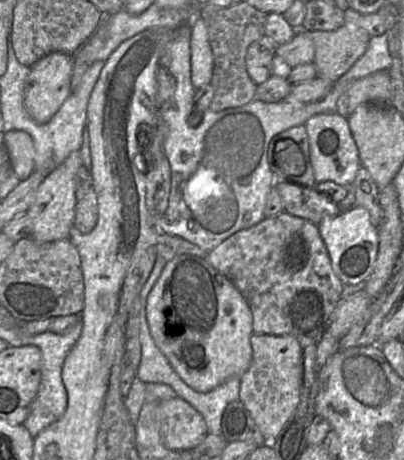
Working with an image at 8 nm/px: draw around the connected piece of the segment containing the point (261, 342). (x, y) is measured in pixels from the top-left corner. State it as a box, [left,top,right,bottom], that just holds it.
[239,333,302,443]

